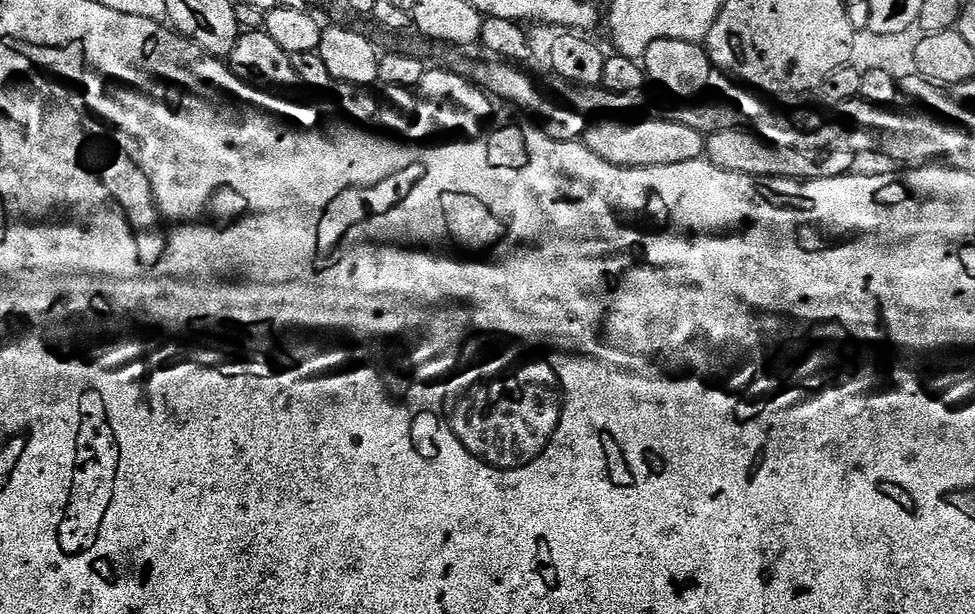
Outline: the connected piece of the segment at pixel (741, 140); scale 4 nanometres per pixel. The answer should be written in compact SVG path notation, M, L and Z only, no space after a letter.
M735 128L734 130L718 130L707 133L706 158L714 166L722 170L730 170L734 174L747 176L765 176L782 178L783 180L825 180L847 176L858 160L857 153L846 148L833 148L826 152L803 152L797 148L787 148L772 144L762 139L751 130Z

